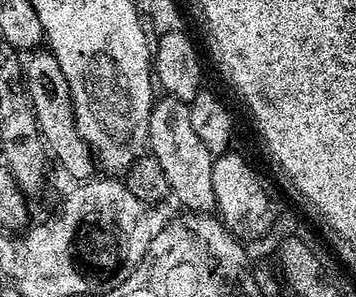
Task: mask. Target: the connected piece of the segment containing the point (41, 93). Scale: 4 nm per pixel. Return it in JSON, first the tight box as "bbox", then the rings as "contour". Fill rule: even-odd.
{"bbox":[23,50,97,182],"contour":[[[49,50],[32,51],[23,65],[23,83],[32,100],[32,108],[36,114],[40,134],[43,136],[43,141],[54,163],[59,163],[72,176],[72,181],[82,182],[92,179],[97,172],[97,160],[91,147],[84,142],[82,134],[77,130],[69,82],[65,82],[65,74],[61,66],[57,66],[55,55]]]}

